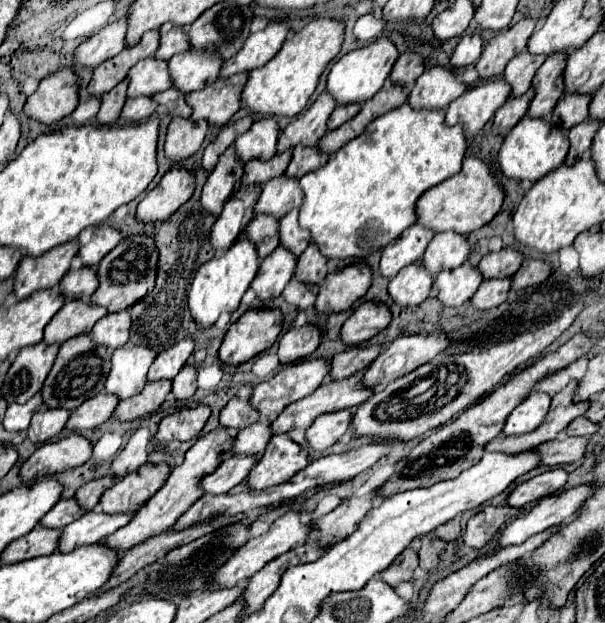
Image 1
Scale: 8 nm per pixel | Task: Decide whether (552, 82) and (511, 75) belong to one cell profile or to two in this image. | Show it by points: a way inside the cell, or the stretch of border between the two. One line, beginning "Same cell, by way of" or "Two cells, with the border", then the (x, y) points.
Two cells, with the border (531, 89), (531, 82), (533, 81), (533, 78), (535, 77), (537, 70), (543, 65), (543, 62), (545, 62), (546, 57)

